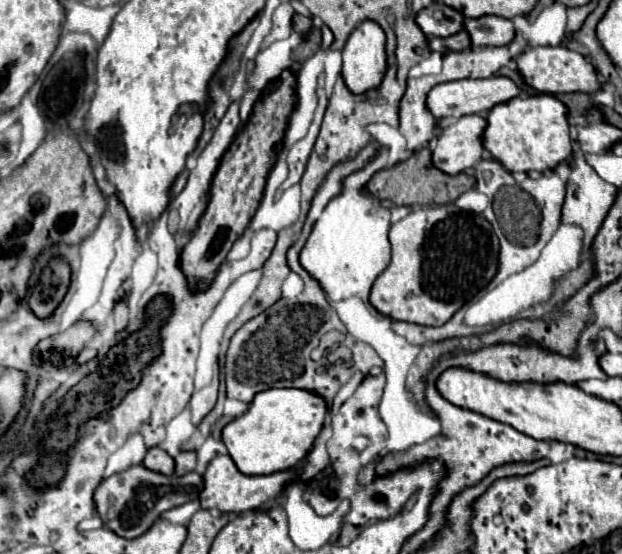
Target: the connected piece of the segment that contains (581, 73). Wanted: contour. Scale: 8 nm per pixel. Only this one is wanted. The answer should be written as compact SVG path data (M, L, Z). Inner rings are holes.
M532 47L526 49L518 59L518 69L528 85L538 89L540 93L596 93L602 89L598 71L590 61L586 61L584 55L570 51L566 47Z

